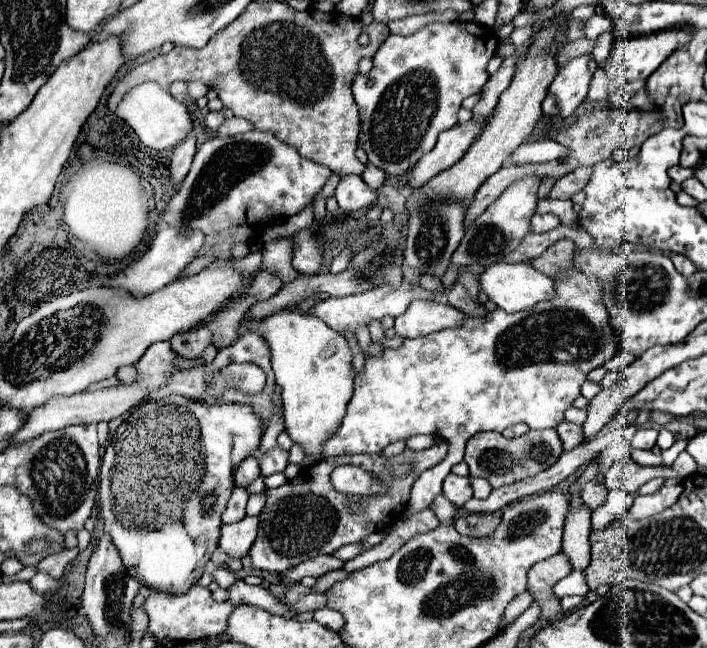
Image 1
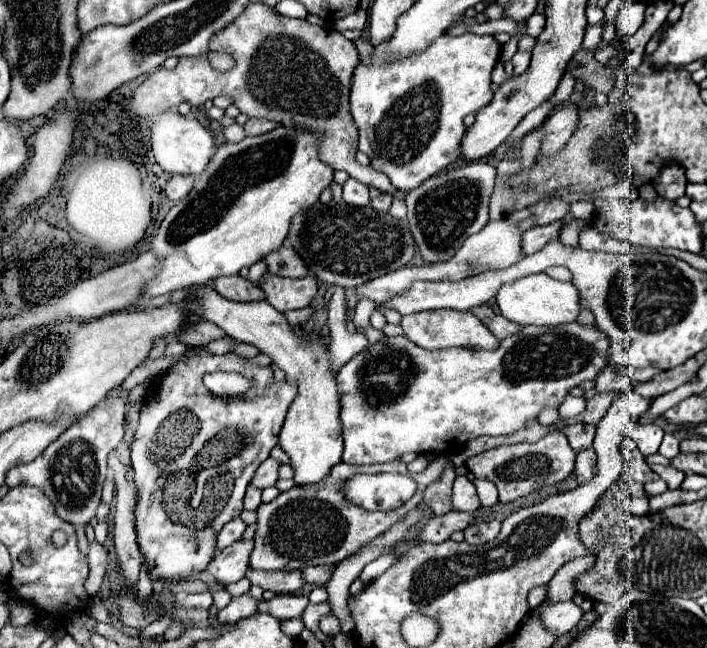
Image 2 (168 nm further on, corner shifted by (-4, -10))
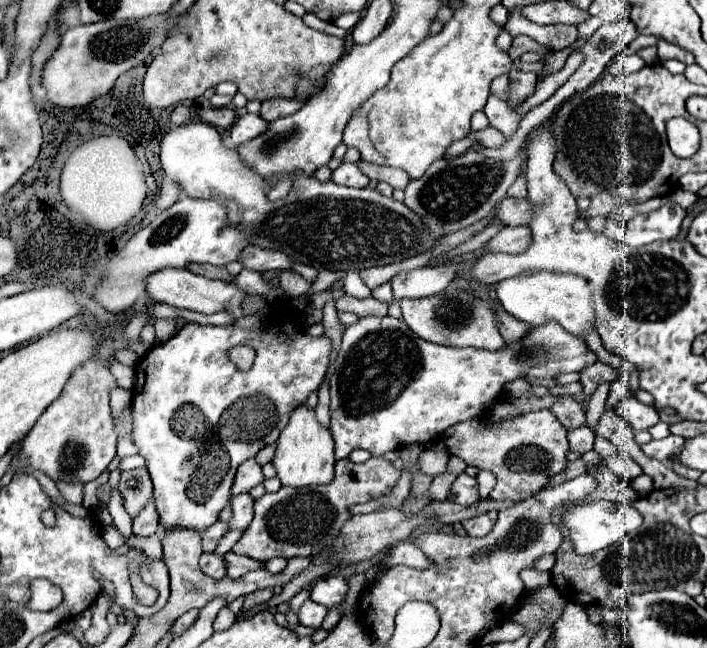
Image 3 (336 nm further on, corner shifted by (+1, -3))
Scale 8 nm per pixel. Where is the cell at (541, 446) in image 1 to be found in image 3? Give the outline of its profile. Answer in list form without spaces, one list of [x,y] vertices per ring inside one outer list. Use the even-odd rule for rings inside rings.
[[[538,410],[520,414],[514,420],[506,420],[492,430],[486,430],[480,420],[468,420],[464,424],[456,424],[444,432],[444,442],[450,454],[462,458],[468,466],[494,472],[498,482],[490,492],[490,498],[504,500],[504,498],[520,498],[522,494],[540,490],[552,474],[558,474],[566,468],[568,464],[566,436],[568,436],[566,428],[558,422],[558,418],[550,410]],[[528,448],[534,448],[534,452],[524,452]]]

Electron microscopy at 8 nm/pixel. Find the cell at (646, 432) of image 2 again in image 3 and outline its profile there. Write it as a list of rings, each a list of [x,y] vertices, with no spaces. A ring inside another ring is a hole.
[[[630,396],[628,400],[622,400],[616,410],[634,430],[650,430],[660,420],[654,408],[638,402],[634,396]]]

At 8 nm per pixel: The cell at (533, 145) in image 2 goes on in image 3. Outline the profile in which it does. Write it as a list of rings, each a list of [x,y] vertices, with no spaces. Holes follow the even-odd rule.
[[[524,173],[520,174],[516,178],[516,182],[508,188],[508,196],[514,196],[514,198],[524,198],[526,196],[526,178]]]

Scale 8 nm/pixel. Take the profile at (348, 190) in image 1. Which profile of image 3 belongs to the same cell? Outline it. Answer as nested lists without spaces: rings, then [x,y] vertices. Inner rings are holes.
[[[342,162],[334,172],[332,172],[332,182],[342,184],[342,186],[352,186],[352,188],[364,188],[368,186],[370,178],[364,176],[356,164]]]

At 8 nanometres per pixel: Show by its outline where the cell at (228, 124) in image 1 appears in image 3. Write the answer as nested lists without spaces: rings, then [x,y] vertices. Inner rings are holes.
[[[274,98],[274,100],[268,100],[268,102],[262,102],[262,108],[260,108],[260,114],[266,122],[272,122],[272,120],[278,120],[282,116],[288,116],[288,114],[294,114],[296,110],[300,110],[302,102],[296,102],[296,100],[286,100],[286,98]]]

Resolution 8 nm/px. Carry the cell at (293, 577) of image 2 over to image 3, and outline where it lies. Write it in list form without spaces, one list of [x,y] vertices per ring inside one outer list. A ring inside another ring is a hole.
[[[228,552],[224,558],[226,558],[226,568],[228,568],[228,576],[230,578],[240,578],[246,572],[264,568],[264,562],[258,562],[258,560],[248,558],[248,556],[238,556],[234,552]]]

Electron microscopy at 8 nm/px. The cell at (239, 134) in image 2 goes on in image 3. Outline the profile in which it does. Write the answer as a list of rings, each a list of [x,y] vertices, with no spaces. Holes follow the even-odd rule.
[[[244,114],[232,124],[230,138],[238,146],[246,140],[252,140],[252,136],[258,136],[258,132],[262,134],[266,130],[266,126],[268,126],[268,122],[264,122],[258,114]]]

